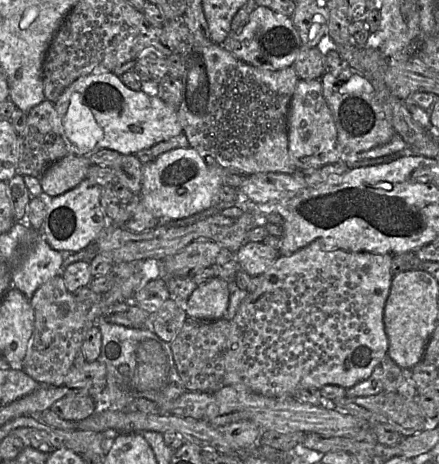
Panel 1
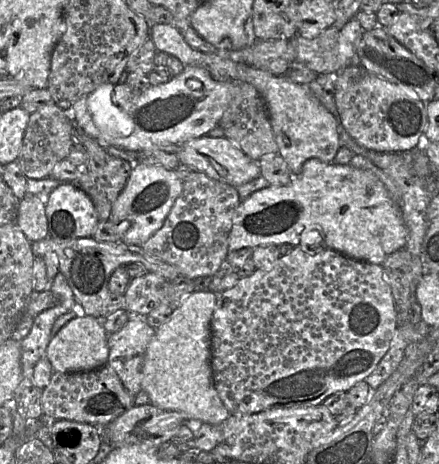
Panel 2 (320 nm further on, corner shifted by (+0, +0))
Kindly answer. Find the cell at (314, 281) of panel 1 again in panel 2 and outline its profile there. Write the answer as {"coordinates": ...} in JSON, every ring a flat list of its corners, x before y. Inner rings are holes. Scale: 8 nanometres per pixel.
{"coordinates":[[295,246,288,254,281,255,273,268,256,269,252,275,240,278,234,287,217,293,212,317,211,365,214,385,230,414,253,414,275,408,317,406,330,395,347,392,357,383,365,381,388,351,396,327,396,310,391,288,381,265,358,261,326,248]]}

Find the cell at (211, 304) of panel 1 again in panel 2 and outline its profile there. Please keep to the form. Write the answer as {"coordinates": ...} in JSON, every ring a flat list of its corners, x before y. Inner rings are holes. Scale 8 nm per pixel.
{"coordinates":[[312,158,303,164,300,175,294,176,287,185,268,186,241,200,233,217,228,250,290,244,326,248,358,261,381,265,390,254,405,249,407,239,408,230,401,209,378,177,350,164,324,163]]}

